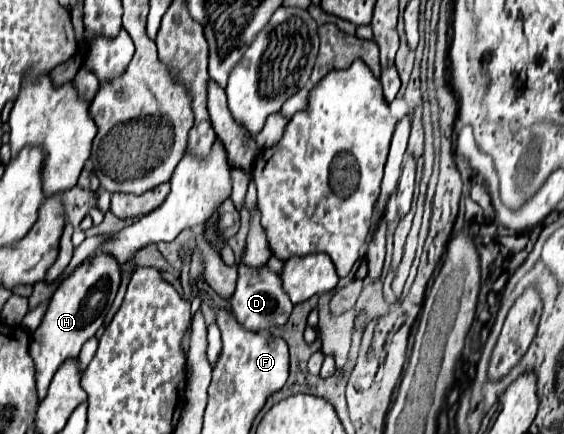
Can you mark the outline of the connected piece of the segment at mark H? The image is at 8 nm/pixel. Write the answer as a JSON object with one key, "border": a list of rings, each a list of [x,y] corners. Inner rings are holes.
{"border":[[[97,252],[91,258],[87,258],[83,264],[75,268],[75,272],[65,278],[59,288],[55,290],[49,308],[45,312],[45,318],[41,326],[33,332],[33,342],[29,346],[31,358],[35,360],[37,370],[37,394],[39,400],[45,398],[49,382],[57,368],[67,360],[79,354],[81,346],[99,330],[103,324],[117,288],[121,284],[121,264],[115,260],[115,256],[107,256],[107,252]]]}

